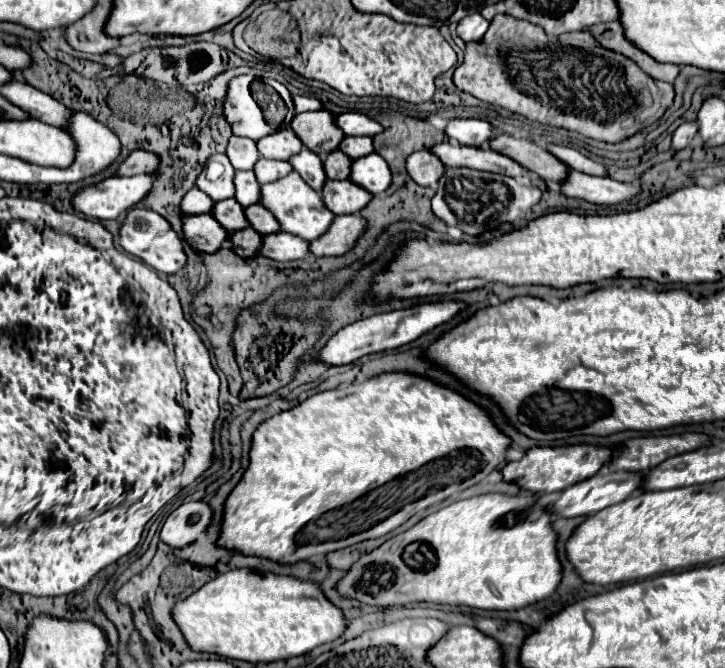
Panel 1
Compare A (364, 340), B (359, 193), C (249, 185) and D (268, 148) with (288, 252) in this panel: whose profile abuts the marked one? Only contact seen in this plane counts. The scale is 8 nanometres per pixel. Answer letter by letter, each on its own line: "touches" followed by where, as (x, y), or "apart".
A: apart
B: apart
C: apart
D: apart

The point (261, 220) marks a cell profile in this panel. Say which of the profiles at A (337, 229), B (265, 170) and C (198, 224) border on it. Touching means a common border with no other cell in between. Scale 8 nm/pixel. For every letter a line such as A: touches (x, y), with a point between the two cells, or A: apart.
A: apart
B: apart
C: apart

